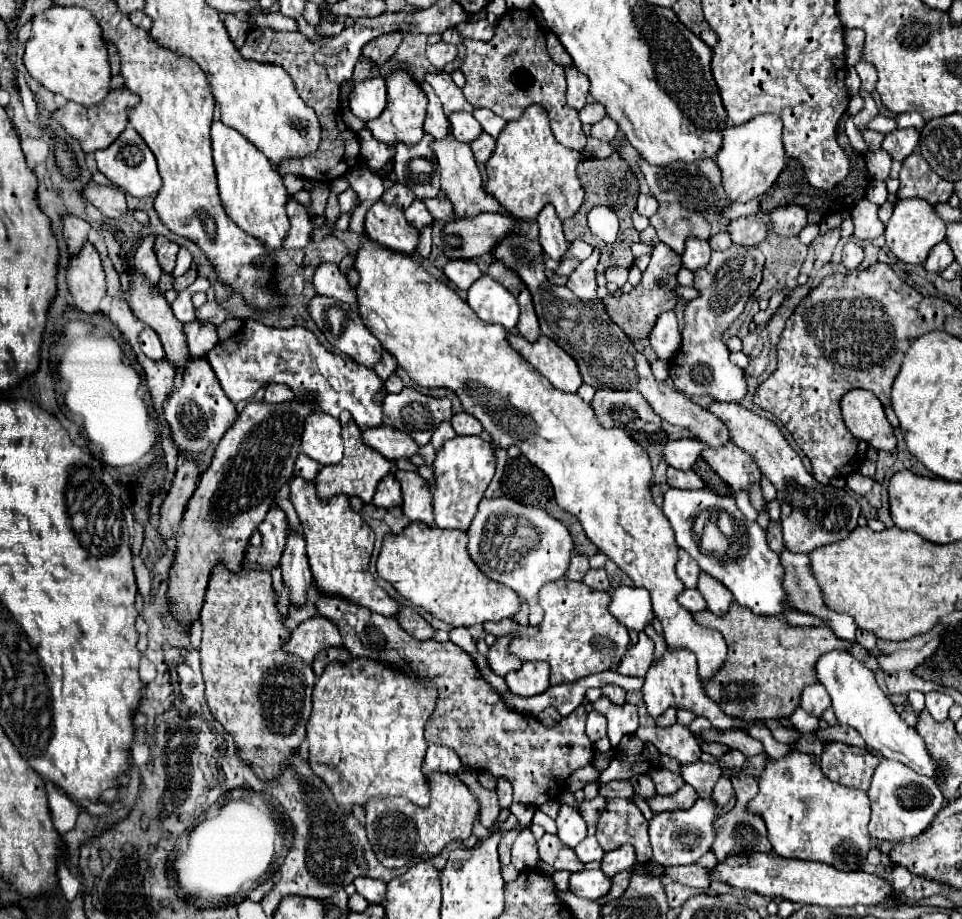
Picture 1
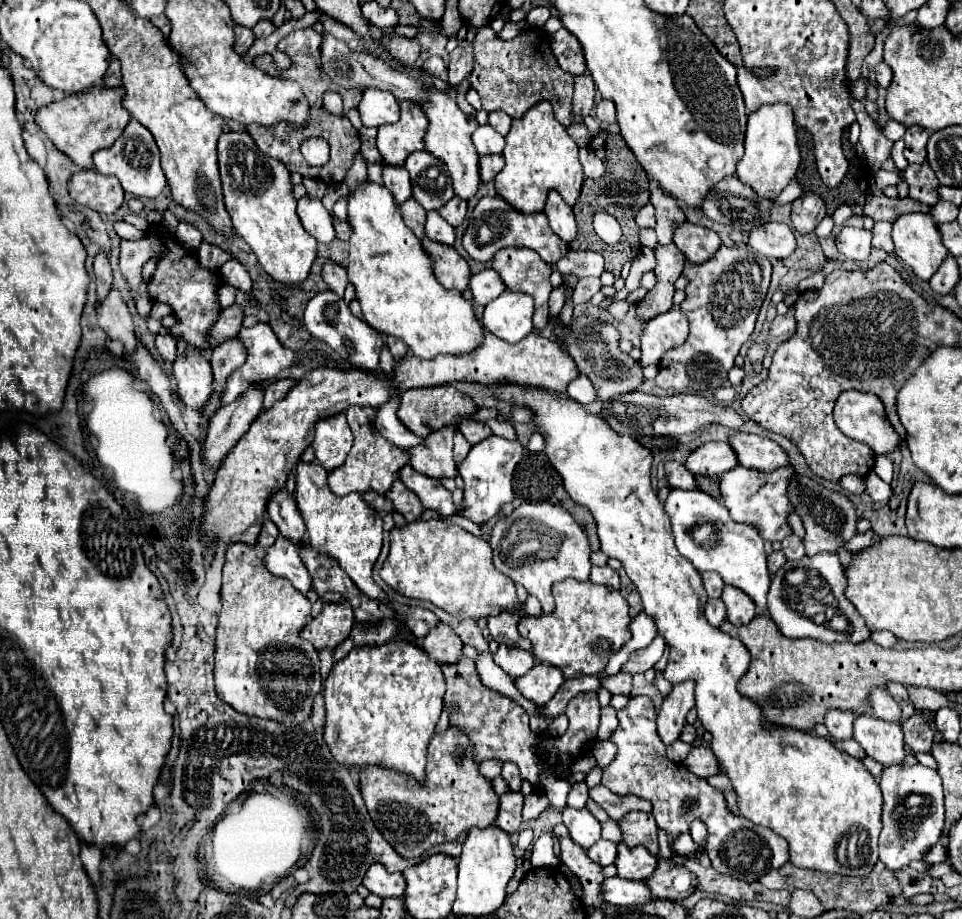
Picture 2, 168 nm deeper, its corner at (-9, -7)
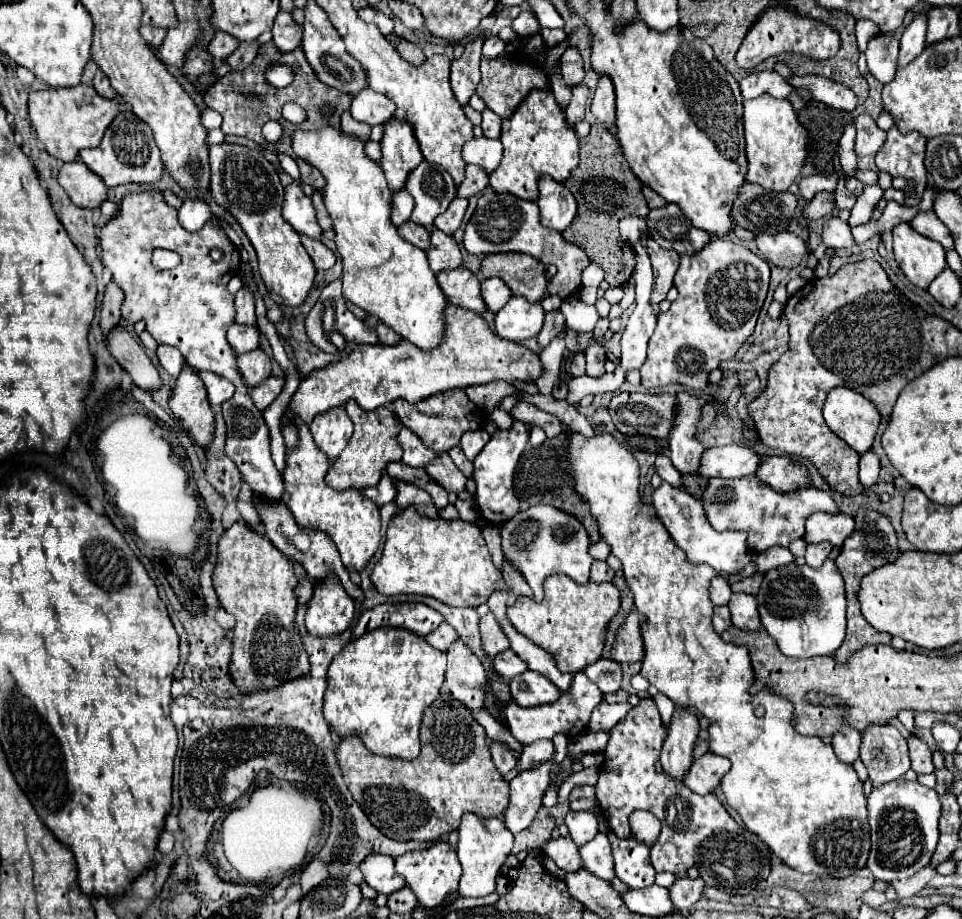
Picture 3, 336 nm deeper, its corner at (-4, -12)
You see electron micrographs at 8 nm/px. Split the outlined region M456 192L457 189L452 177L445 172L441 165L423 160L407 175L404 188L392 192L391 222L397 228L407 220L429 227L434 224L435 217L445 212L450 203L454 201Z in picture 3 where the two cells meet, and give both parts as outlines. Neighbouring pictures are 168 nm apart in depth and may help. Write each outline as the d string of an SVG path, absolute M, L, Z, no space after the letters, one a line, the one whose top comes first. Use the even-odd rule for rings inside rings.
M423 160L407 175L404 188L414 199L410 220L425 227L434 224L437 215L447 210L456 198L456 186L439 164Z
M401 188L392 192L390 219L393 225L399 226L410 220L414 208L414 199L407 189Z

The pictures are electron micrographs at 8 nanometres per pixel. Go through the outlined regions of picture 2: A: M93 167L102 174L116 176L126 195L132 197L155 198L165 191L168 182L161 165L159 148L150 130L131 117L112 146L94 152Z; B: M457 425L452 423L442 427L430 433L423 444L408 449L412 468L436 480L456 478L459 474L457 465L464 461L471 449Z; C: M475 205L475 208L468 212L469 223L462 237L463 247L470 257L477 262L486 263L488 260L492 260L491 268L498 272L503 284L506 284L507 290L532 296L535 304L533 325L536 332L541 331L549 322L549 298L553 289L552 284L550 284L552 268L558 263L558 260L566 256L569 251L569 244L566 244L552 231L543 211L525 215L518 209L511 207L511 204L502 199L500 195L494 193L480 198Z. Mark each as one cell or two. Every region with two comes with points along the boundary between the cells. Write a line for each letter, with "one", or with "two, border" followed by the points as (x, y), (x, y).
A: one
B: two, border (456, 428), (452, 437), (452, 459), (457, 464)
C: two, border (492, 259), (502, 248), (523, 246), (533, 249), (547, 263), (552, 265)

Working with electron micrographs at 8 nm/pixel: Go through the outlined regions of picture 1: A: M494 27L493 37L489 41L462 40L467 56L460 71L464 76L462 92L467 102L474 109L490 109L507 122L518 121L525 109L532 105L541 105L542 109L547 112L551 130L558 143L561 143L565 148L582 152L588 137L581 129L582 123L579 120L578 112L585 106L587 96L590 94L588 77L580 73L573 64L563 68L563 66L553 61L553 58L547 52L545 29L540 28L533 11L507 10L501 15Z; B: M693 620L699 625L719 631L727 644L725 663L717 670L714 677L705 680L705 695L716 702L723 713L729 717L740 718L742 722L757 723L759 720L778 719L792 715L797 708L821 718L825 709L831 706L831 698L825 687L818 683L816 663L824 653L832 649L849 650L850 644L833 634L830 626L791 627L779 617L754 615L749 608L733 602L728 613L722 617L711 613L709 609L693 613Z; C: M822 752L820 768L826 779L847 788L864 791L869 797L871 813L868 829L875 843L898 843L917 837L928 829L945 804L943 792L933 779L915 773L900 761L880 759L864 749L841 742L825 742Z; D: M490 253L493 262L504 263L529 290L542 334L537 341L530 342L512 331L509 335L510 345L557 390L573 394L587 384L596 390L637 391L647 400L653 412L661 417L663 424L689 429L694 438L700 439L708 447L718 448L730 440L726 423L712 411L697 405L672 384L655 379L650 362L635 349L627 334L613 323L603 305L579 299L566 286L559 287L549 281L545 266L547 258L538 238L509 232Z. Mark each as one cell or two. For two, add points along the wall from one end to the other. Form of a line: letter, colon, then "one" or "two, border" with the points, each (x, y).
A: two, border (564, 68), (565, 99), (577, 112)
B: two, border (817, 682), (809, 683), (801, 691), (798, 707)
C: two, border (880, 759), (872, 772), (867, 793)
D: two, border (542, 334), (552, 338), (576, 362), (584, 383)

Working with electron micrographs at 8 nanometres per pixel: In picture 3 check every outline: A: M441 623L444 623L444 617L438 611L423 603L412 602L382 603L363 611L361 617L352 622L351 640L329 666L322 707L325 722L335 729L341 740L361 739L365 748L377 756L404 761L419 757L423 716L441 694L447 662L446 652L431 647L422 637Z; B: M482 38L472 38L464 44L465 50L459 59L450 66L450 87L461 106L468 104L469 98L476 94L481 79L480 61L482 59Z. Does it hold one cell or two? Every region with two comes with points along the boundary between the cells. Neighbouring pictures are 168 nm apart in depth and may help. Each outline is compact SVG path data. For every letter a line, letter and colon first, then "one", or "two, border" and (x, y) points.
A: two, border (421, 638), (405, 628), (381, 626), (351, 640)
B: one

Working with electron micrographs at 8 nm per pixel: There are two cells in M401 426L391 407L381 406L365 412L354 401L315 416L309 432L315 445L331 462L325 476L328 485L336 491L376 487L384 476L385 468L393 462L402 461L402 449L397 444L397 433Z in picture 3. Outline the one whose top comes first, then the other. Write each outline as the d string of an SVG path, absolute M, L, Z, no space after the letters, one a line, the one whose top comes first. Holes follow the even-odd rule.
M348 401L344 408L348 419L353 422L354 430L346 449L330 464L325 481L336 491L376 487L384 476L385 468L393 462L402 461L402 449L397 444L397 433L402 423L388 406L365 412L354 401Z
M344 406L315 416L309 426L313 442L331 463L346 449L353 430Z

